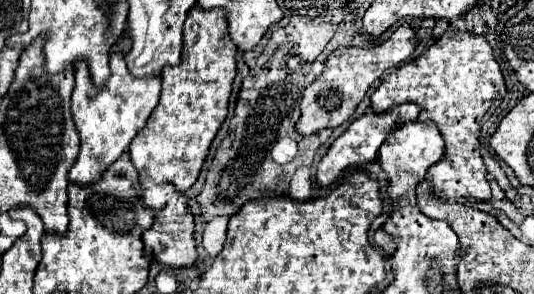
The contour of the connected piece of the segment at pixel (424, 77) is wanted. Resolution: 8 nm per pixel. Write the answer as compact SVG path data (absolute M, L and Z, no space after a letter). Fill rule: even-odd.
M447 30L413 62L407 62L385 76L371 96L371 110L383 114L405 102L421 106L419 122L435 122L445 140L443 158L439 164L433 164L425 176L431 184L431 192L443 200L467 198L473 202L487 202L491 198L491 188L485 178L487 170L483 158L479 154L479 134L489 116L489 108L503 100L505 92L501 68L495 62L487 40L471 32Z

